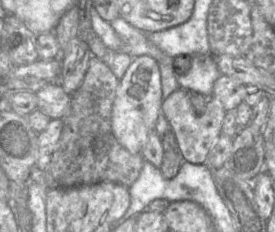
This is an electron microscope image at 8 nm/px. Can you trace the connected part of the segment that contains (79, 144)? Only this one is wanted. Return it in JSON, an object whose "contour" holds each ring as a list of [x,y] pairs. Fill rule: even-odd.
{"contour":[[[93,55],[85,77],[72,94],[70,110],[62,118],[63,130],[57,148],[44,170],[48,189],[65,189],[99,182],[115,182],[130,187],[139,177],[145,159],[133,154],[115,138],[112,130],[112,106],[118,79],[103,60]]]}

